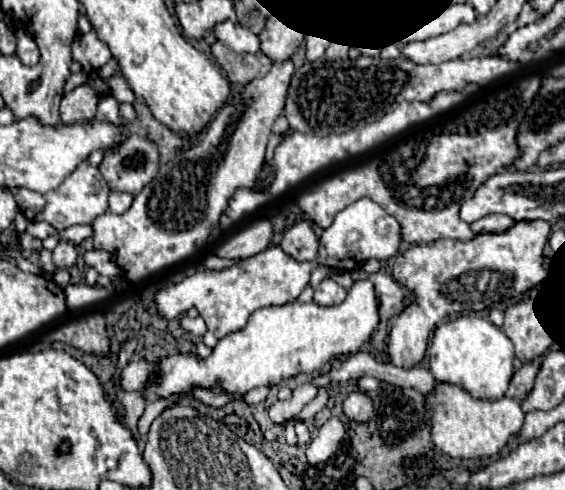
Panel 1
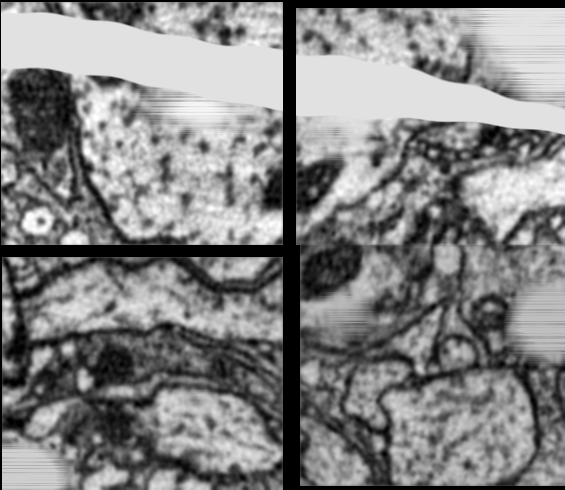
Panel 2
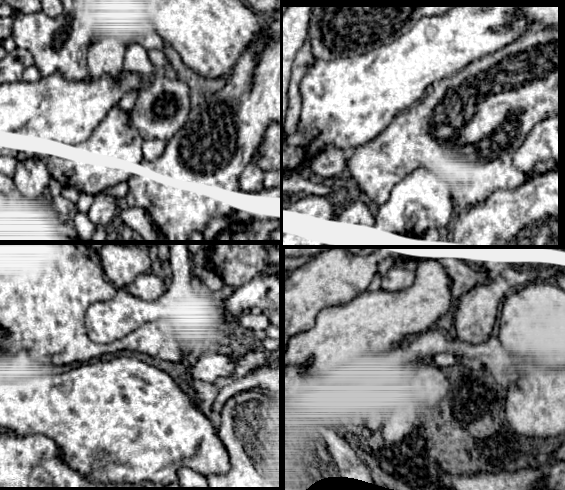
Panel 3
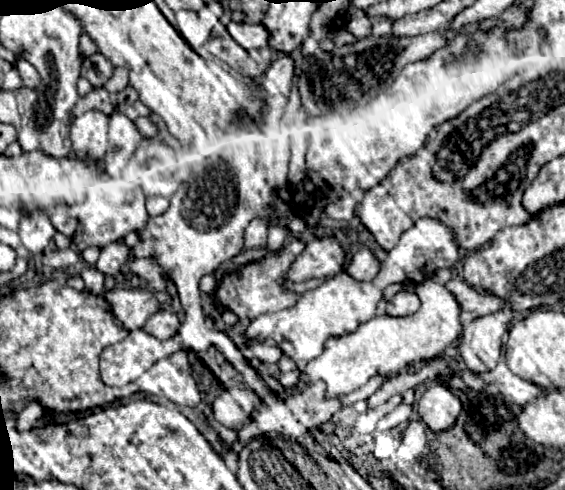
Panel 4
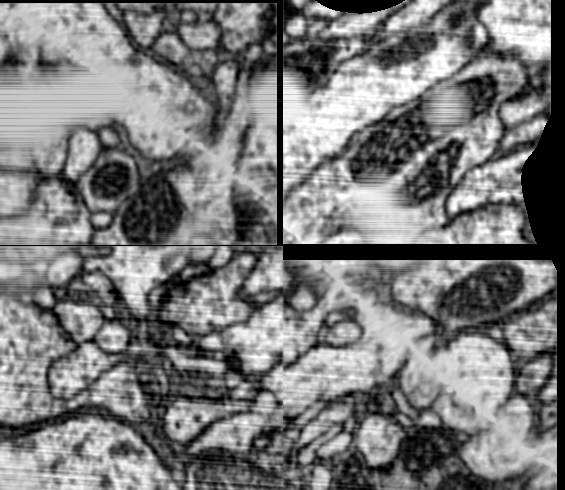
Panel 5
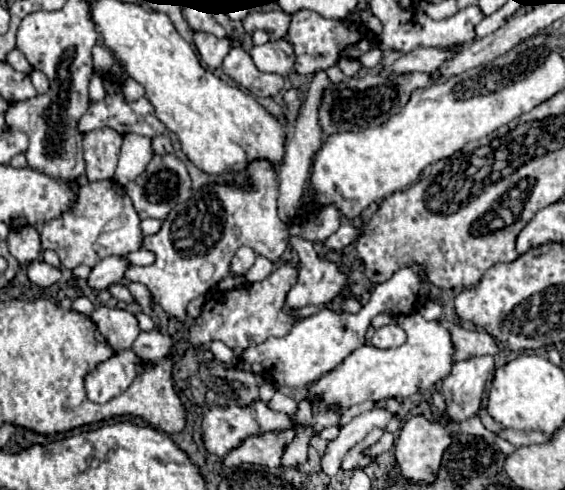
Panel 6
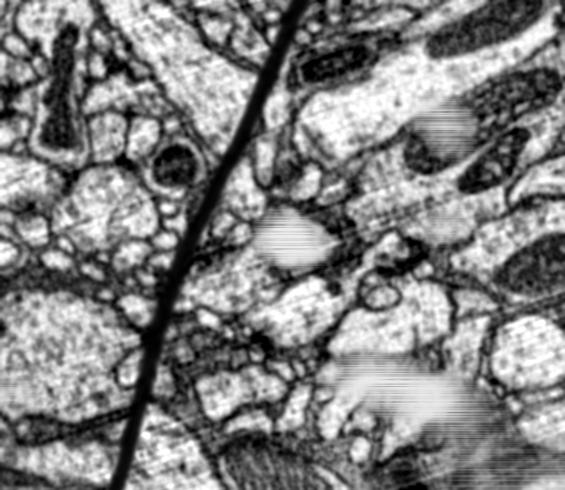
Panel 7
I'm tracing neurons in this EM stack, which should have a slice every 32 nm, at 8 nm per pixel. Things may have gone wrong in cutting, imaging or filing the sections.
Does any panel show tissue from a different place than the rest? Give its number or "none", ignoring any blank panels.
2

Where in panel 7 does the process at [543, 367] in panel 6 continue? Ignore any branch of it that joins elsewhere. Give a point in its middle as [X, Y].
[531, 350]

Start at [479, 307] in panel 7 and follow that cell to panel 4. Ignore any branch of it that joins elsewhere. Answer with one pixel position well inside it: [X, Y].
[473, 304]

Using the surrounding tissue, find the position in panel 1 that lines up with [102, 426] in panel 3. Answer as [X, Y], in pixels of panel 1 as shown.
[32, 427]

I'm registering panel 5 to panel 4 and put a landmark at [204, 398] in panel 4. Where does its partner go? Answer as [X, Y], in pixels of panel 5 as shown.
[150, 411]

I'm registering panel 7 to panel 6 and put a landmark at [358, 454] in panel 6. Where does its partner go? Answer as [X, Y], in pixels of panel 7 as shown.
[357, 416]

